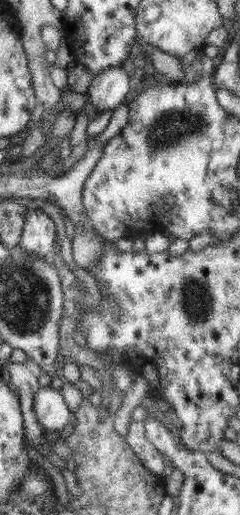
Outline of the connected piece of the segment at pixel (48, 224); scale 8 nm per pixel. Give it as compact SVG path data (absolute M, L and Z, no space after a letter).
M27 208L27 218L18 245L23 252L48 261L55 255L55 240L57 231L53 220L37 208Z

